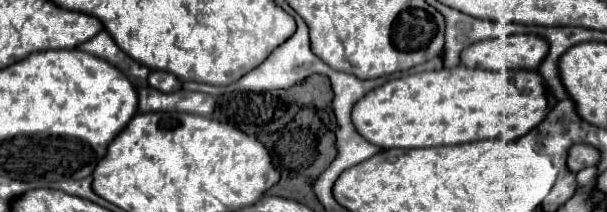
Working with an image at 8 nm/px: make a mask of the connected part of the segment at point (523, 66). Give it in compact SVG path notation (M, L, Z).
M511 34L507 38L481 40L461 52L461 62L483 70L537 70L549 52L545 38L535 34Z

